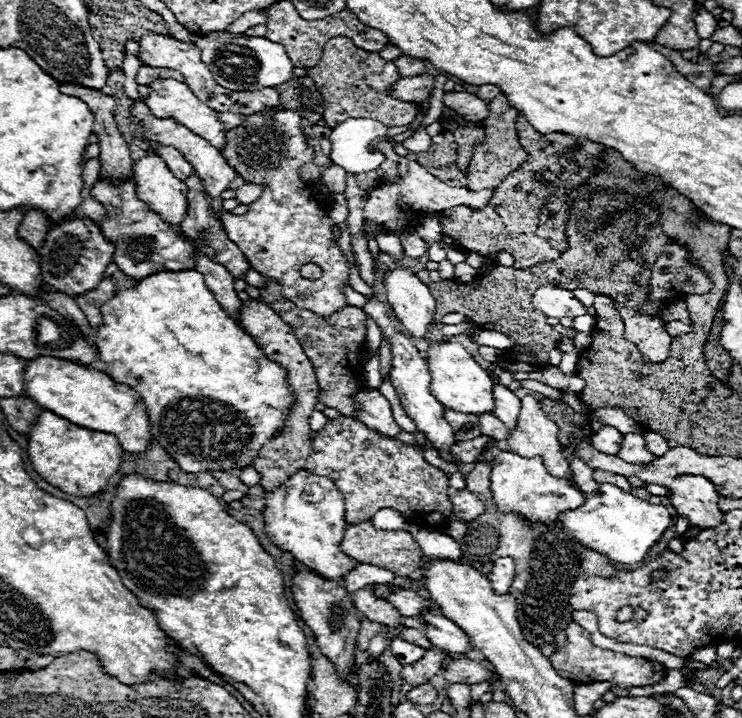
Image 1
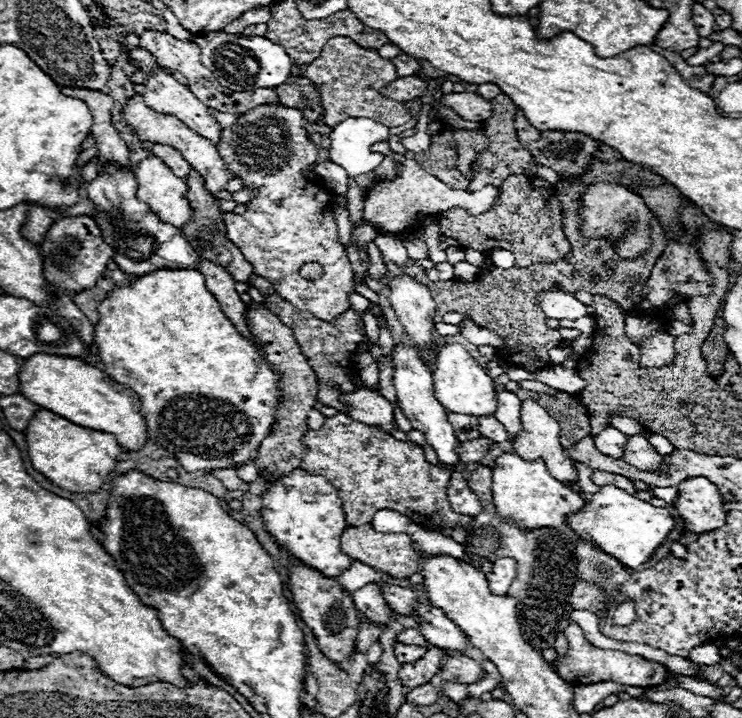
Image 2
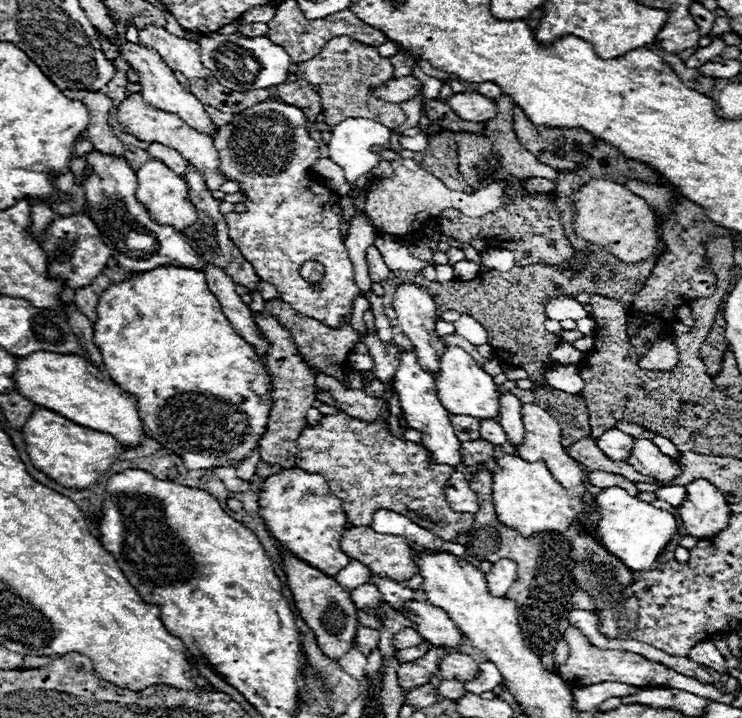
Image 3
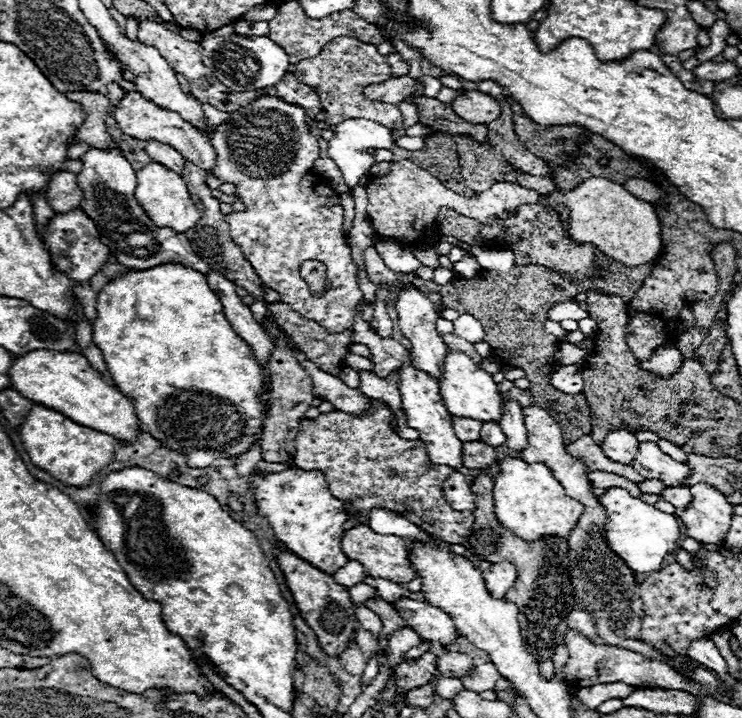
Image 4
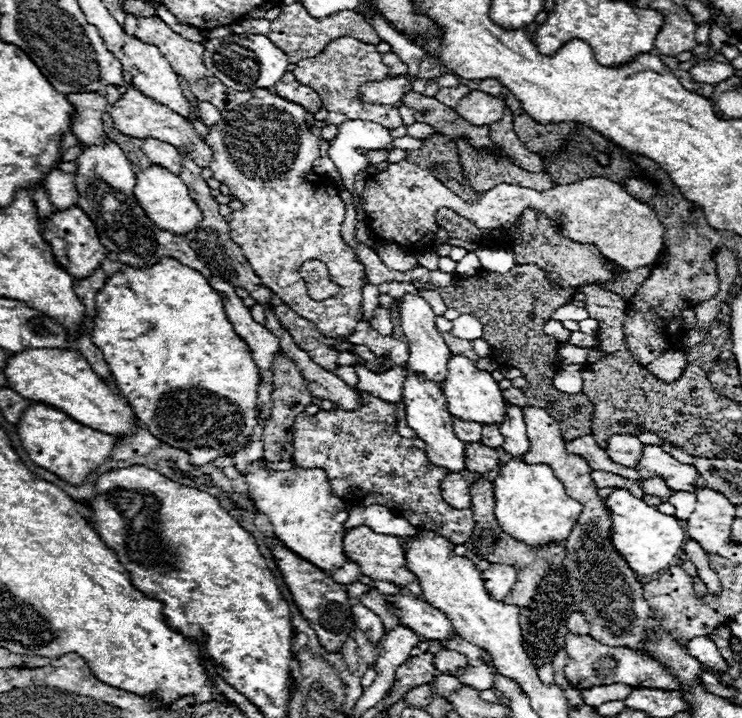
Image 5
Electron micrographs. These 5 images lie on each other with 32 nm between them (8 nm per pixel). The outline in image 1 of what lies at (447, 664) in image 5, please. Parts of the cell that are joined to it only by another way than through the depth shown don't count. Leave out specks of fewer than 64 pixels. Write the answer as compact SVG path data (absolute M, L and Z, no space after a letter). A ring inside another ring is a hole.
M460 658L460 660L452 660L446 668L444 668L444 678L448 682L462 682L462 684L480 684L486 682L494 676L494 672L490 672L488 668L484 668L480 662L468 660L468 658Z

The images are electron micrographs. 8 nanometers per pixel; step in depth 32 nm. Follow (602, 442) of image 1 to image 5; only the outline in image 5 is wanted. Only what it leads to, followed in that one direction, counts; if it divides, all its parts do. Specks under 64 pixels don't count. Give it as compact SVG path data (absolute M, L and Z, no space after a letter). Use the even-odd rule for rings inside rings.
M612 434L606 444L606 454L614 462L626 464L628 468L636 468L640 450L642 450L642 442L630 434Z

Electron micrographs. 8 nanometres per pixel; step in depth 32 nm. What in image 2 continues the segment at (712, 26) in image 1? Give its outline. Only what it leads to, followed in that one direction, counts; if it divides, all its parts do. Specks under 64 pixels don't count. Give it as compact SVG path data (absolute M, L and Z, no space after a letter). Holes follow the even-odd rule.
M694 4L692 14L694 14L694 24L698 28L700 38L708 38L712 34L712 30L714 30L714 24L716 24L712 12L706 10L702 4Z

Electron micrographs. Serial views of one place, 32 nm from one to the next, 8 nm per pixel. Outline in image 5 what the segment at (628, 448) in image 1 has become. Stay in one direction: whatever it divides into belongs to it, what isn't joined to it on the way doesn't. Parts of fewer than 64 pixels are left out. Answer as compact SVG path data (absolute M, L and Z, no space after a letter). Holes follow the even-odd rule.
M644 444L636 470L640 472L642 478L660 476L668 484L668 488L678 488L678 490L690 490L692 492L694 486L696 486L694 484L696 468L674 460L660 446Z

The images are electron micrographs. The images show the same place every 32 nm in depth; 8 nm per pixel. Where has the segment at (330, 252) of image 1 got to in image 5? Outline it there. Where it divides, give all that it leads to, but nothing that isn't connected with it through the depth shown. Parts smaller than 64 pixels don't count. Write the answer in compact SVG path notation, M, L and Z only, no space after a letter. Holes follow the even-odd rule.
M254 90L254 98L236 112L224 112L224 118L210 128L206 142L214 150L214 178L232 188L232 196L244 204L244 210L224 216L230 226L232 240L242 248L246 260L260 276L262 284L276 292L284 304L294 308L302 318L314 320L326 336L350 336L356 322L362 318L362 278L366 276L364 266L356 260L352 248L342 240L340 226L344 220L346 206L338 196L338 190L328 178L312 170L318 156L318 136L314 136L306 124L306 110L300 104L290 104L268 90ZM304 260L320 260L328 266L330 280L340 286L340 294L316 302L308 296L306 282L298 276Z

